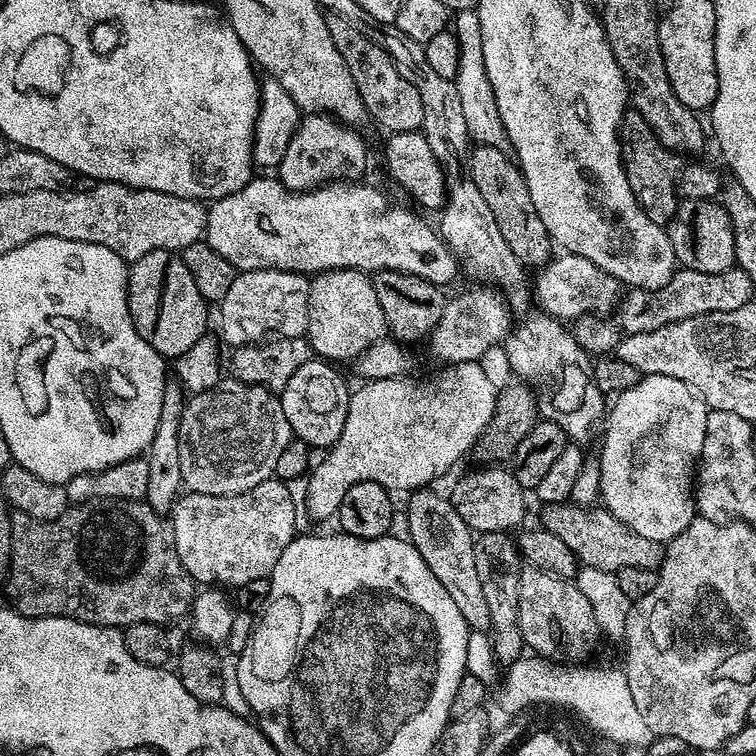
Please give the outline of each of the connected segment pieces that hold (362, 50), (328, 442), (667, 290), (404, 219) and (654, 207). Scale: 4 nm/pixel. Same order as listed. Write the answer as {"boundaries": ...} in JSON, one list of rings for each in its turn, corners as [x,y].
{"boundaries":[[[[328,16],[328,29],[330,38],[334,38],[334,46],[338,46],[338,54],[346,58],[346,66],[350,66],[350,74],[354,74],[354,82],[358,86],[358,94],[362,94],[362,102],[366,106],[369,117],[377,120],[382,127],[393,132],[414,132],[424,127],[424,111],[422,110],[422,98],[418,90],[402,74],[398,74],[398,66],[362,30],[350,26],[346,18],[341,16]]],[[[311,358],[297,363],[294,374],[290,374],[290,382],[278,393],[282,414],[286,414],[286,422],[290,422],[295,439],[306,442],[313,450],[331,449],[342,434],[342,426],[346,426],[348,413],[348,398],[350,388],[344,385],[344,380],[335,372],[331,363],[319,358]]],[[[739,266],[727,268],[718,274],[702,274],[702,270],[690,270],[681,267],[658,290],[632,290],[627,293],[624,313],[620,316],[620,324],[611,324],[608,318],[599,315],[581,316],[574,324],[576,341],[590,354],[608,354],[627,334],[646,334],[650,330],[658,330],[662,326],[670,326],[674,322],[682,322],[682,318],[694,318],[698,314],[710,314],[722,310],[738,310],[738,306],[753,303],[754,286],[747,276],[746,270]]],[[[264,174],[259,178],[249,180],[246,186],[242,186],[242,190],[238,190],[234,194],[226,194],[221,200],[211,201],[208,208],[208,221],[206,222],[206,230],[203,234],[203,239],[211,246],[215,252],[222,254],[222,258],[226,258],[226,262],[230,262],[241,272],[266,270],[273,268],[274,270],[301,272],[305,274],[315,274],[318,272],[326,272],[330,268],[356,268],[359,272],[375,274],[382,270],[398,270],[406,274],[414,274],[418,278],[426,278],[432,284],[448,286],[448,283],[456,276],[456,267],[458,261],[456,255],[451,252],[447,244],[439,234],[435,227],[432,228],[419,216],[419,211],[411,212],[408,208],[403,208],[400,204],[392,204],[392,200],[384,192],[379,192],[376,188],[371,188],[365,182],[333,182],[325,184],[318,188],[313,188],[311,192],[291,192],[284,184],[280,183],[279,179],[270,177],[271,175]]],[[[634,110],[625,111],[624,120],[620,123],[620,153],[624,159],[626,178],[630,182],[630,190],[642,206],[642,210],[656,224],[664,226],[671,220],[676,212],[678,197],[676,194],[676,181],[672,160],[674,153],[650,130],[650,122],[642,118]]]]}

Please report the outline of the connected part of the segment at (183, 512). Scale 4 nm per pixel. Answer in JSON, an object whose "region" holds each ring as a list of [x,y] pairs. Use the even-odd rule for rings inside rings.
{"region":[[[271,479],[264,480],[258,486],[254,486],[250,490],[246,490],[237,496],[197,496],[195,494],[184,494],[177,499],[172,506],[170,513],[172,521],[172,529],[174,530],[174,546],[178,550],[178,558],[182,558],[182,566],[191,574],[193,581],[200,586],[226,586],[229,584],[232,590],[240,588],[246,582],[254,582],[255,580],[263,580],[271,577],[274,566],[278,562],[278,558],[282,558],[282,550],[286,550],[286,546],[290,546],[294,537],[297,535],[296,520],[298,514],[294,510],[294,502],[292,501],[292,489],[283,480]]]}

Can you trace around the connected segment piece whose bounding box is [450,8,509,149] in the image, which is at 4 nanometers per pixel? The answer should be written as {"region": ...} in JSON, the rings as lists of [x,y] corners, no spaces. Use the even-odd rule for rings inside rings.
{"region":[[[467,8],[455,13],[450,31],[456,37],[458,45],[458,66],[456,67],[456,85],[462,101],[462,111],[466,117],[466,130],[477,145],[489,144],[495,148],[509,147],[508,135],[502,126],[498,114],[498,102],[494,102],[494,90],[490,78],[486,78],[486,57],[482,55],[482,22],[478,22],[475,8]]]}

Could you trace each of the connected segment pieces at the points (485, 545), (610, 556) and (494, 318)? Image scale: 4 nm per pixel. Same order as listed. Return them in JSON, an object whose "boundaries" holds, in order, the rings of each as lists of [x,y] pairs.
{"boundaries":[[[[482,532],[475,537],[475,567],[482,582],[483,595],[490,606],[490,636],[495,659],[509,666],[521,659],[526,645],[518,626],[518,582],[522,557],[515,539],[506,532]]],[[[565,502],[549,504],[543,511],[539,523],[546,530],[550,530],[550,534],[558,534],[558,538],[562,538],[566,546],[570,546],[570,550],[583,567],[616,573],[626,566],[656,570],[664,561],[665,545],[661,541],[651,540],[630,530],[626,522],[614,518],[614,514],[610,514],[603,506],[578,508],[571,502]]],[[[472,286],[469,292],[456,296],[444,305],[442,318],[434,326],[430,337],[432,352],[445,365],[479,361],[486,350],[503,345],[514,327],[512,312],[504,305],[503,291],[492,286]]]]}

